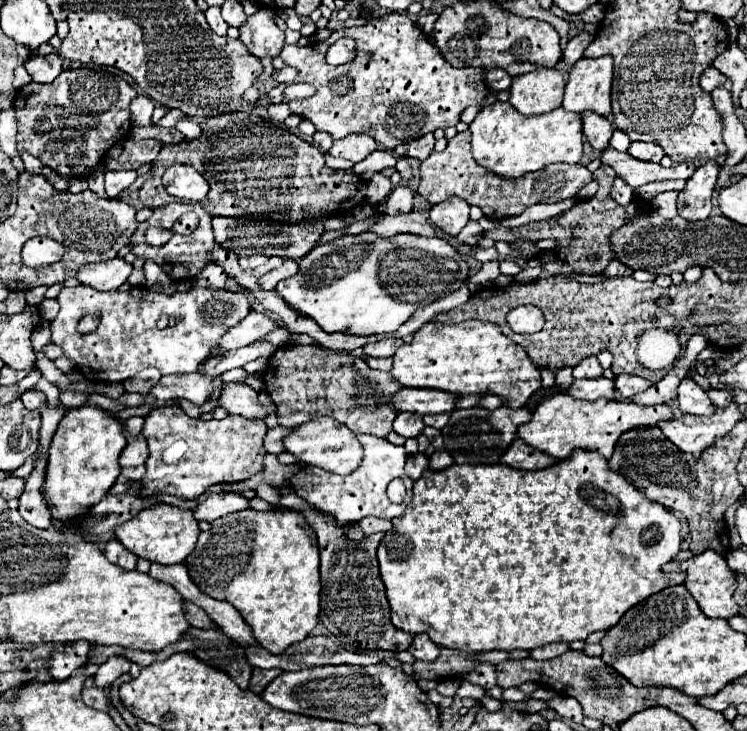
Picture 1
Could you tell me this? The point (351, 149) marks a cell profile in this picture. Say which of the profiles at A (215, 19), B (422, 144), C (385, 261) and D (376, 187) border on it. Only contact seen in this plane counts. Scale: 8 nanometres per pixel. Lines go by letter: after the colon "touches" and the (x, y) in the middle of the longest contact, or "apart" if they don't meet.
A: apart
B: apart
C: apart
D: apart

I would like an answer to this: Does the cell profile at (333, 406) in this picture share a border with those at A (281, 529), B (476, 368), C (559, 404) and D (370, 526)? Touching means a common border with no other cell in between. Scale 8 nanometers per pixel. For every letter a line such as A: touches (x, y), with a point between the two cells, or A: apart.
A: apart
B: touches (395, 380)
C: apart
D: apart

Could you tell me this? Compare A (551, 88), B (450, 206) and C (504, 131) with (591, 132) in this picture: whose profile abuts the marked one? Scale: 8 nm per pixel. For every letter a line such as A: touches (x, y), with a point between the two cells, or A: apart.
A: apart
B: apart
C: touches (581, 127)

